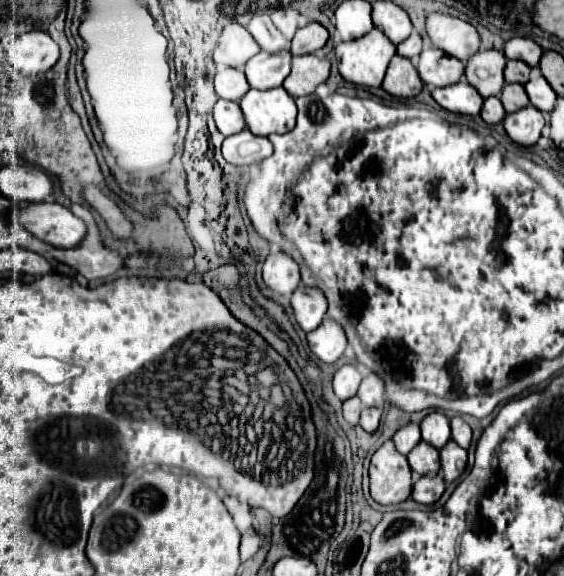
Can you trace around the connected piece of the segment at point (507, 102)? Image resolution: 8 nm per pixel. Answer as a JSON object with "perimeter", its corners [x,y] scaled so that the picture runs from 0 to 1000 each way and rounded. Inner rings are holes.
{"perimeter":[[[895,144],[892,158],[888,158],[888,179],[892,179],[899,196],[913,196],[913,193],[934,186],[938,168],[934,168],[927,148],[920,148],[920,144]]]}

